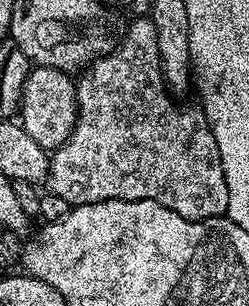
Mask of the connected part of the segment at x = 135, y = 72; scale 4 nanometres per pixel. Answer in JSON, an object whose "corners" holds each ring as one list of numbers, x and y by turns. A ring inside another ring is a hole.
{"corners":[[151,19,134,22,128,29,124,45,132,49,129,57,113,55,101,58,91,66,89,77,79,82,76,129,68,142,50,157,51,192,62,195,72,207,99,201,157,201,191,221,225,216,228,188,218,155,218,143,214,143,212,130,203,116,188,113,183,117,171,101,173,98,160,69,158,39]]}

